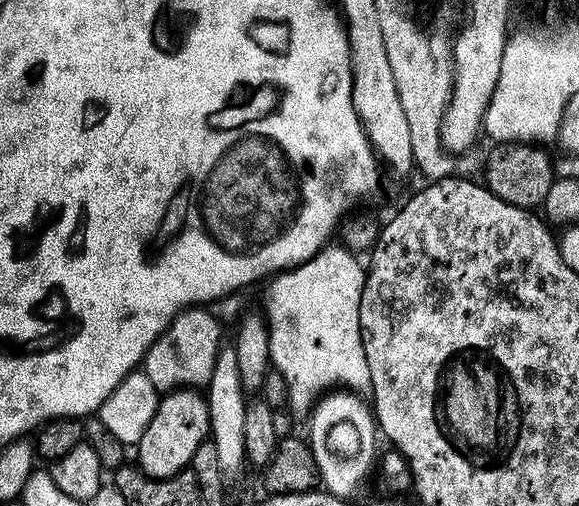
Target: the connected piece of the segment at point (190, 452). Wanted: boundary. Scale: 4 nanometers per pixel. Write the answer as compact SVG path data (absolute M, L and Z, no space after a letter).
M199 389L169 390L161 397L154 420L142 432L142 440L134 447L135 461L149 478L173 478L191 467L198 444L209 437L208 400Z

